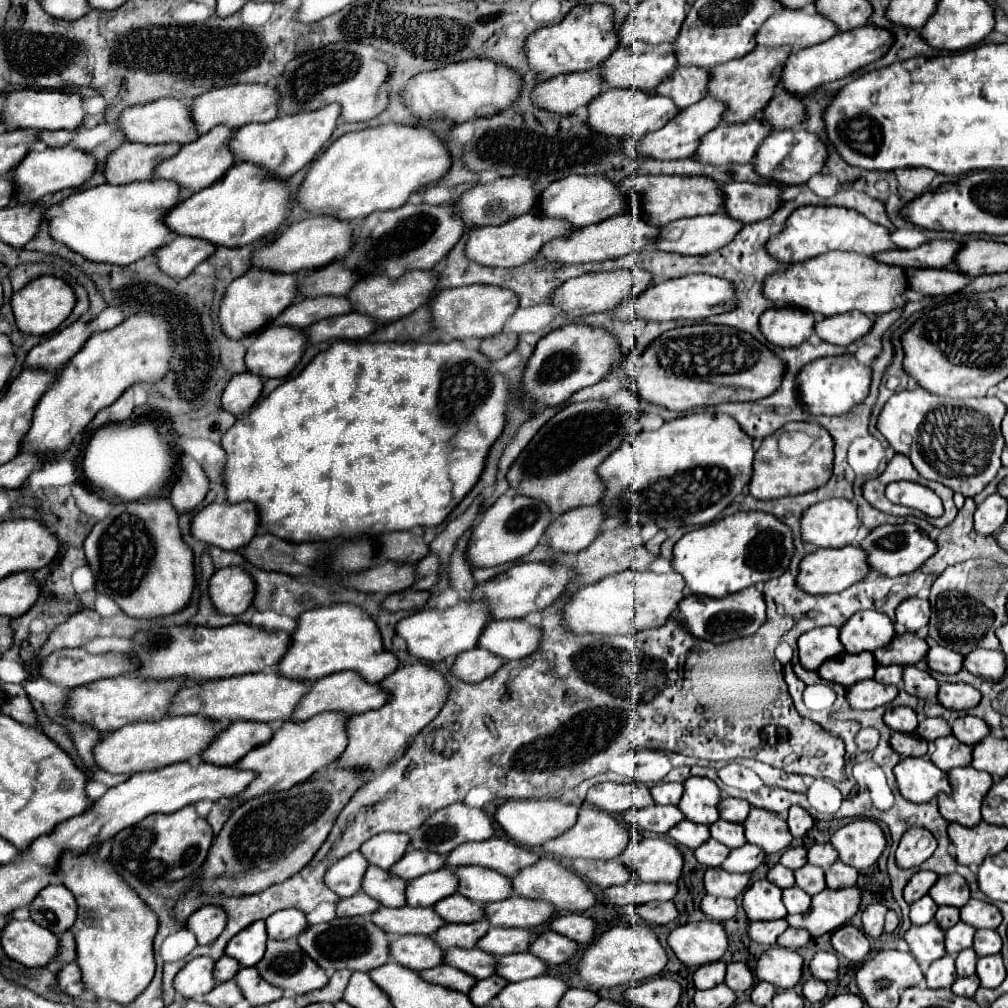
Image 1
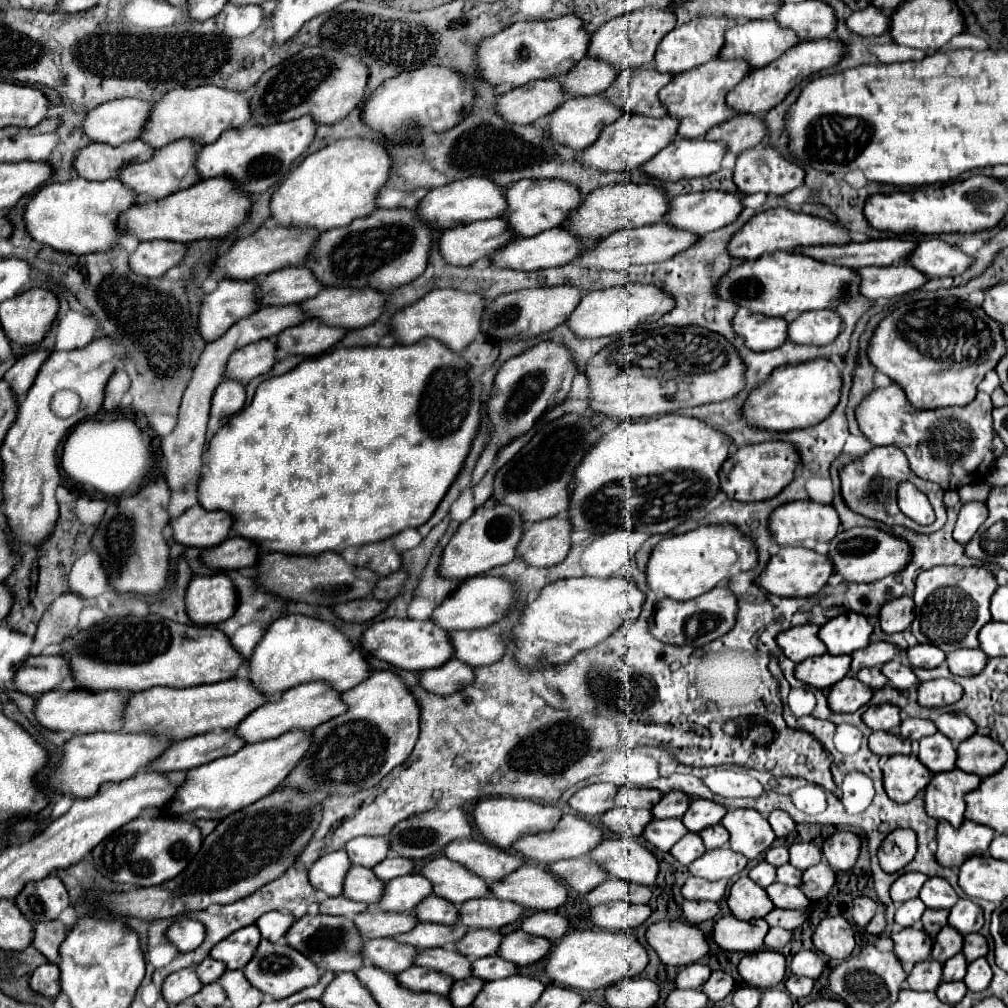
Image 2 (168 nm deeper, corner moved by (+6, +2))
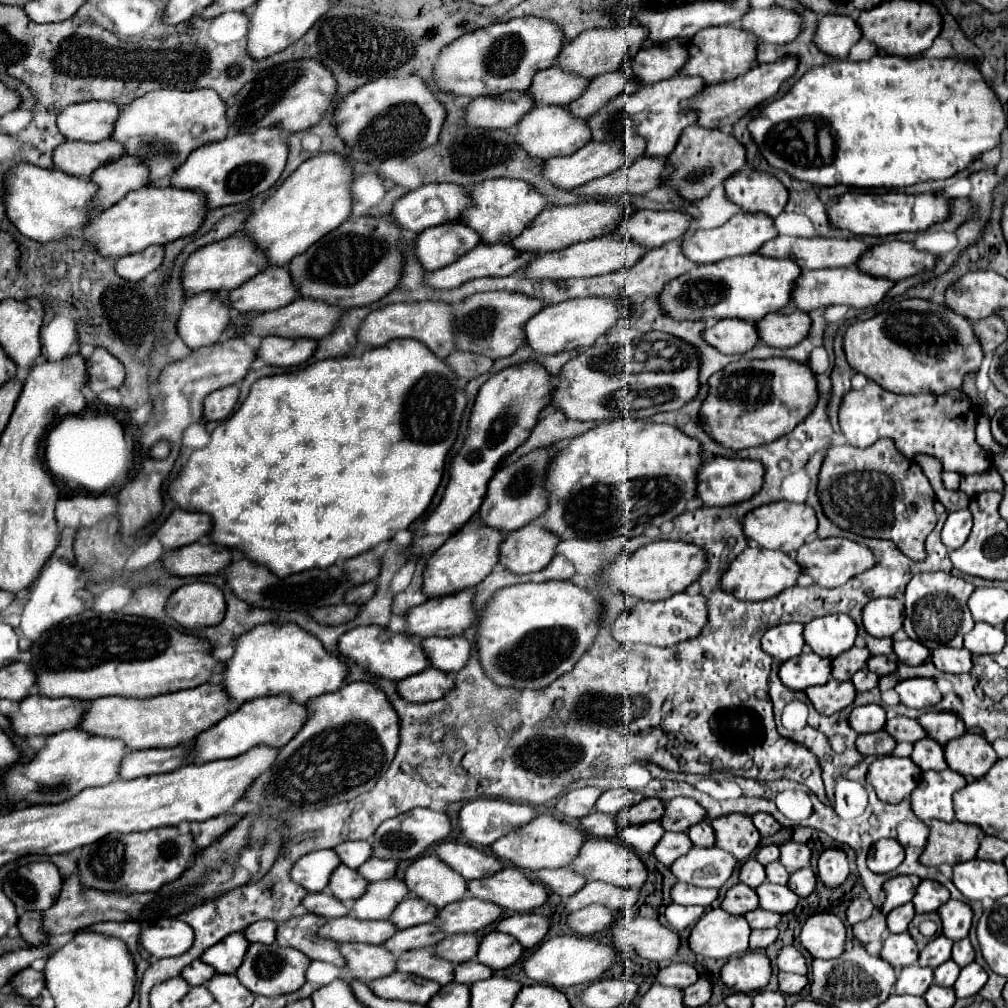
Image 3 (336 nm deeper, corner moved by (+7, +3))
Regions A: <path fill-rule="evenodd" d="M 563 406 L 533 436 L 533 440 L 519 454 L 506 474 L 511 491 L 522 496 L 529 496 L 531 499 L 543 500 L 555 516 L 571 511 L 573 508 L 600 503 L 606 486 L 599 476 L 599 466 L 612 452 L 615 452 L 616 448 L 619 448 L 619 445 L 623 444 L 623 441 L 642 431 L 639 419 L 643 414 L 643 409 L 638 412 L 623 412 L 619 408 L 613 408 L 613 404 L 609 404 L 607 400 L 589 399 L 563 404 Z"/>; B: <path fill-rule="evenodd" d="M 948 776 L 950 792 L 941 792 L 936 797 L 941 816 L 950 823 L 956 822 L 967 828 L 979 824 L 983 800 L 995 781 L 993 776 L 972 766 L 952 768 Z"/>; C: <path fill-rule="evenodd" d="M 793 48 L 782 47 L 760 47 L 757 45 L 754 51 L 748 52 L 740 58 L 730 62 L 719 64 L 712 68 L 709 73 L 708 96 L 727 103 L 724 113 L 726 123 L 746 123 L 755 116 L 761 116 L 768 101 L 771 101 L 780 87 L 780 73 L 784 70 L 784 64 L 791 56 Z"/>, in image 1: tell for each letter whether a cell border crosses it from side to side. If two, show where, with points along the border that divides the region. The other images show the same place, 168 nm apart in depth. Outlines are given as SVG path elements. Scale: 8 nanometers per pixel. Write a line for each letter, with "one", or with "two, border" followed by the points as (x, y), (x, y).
A: one
B: one
C: one

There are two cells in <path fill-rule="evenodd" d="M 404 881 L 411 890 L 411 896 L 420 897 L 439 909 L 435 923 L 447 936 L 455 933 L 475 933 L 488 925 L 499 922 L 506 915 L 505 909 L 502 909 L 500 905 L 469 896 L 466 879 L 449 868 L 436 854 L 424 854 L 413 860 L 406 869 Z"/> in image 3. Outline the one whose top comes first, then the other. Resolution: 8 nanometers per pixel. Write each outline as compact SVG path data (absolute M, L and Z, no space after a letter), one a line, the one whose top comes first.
M424 854L413 860L412 864L406 869L404 881L411 890L411 896L420 897L420 899L424 899L427 903L435 905L439 910L443 909L445 905L461 901L468 896L466 879L457 871L449 868L436 854Z
M468 895L461 901L455 901L440 909L435 923L447 936L455 933L475 933L499 922L504 915L505 909L500 905Z

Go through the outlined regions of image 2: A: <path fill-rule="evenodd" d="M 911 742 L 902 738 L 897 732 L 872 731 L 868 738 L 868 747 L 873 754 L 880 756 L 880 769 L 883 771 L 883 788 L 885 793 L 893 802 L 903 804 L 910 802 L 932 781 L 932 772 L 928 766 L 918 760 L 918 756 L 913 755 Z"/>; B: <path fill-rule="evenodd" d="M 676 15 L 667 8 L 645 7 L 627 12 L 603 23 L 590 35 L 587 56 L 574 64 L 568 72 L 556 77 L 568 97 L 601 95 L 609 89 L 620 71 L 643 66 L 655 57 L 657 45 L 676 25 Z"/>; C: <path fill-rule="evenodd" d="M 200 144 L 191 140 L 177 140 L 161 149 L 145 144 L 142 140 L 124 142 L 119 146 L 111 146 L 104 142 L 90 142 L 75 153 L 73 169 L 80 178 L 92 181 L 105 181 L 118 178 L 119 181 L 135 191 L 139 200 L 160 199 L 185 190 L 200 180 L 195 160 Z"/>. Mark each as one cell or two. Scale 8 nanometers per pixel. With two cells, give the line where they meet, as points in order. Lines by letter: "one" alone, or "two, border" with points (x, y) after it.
A: two, border (911, 754), (899, 753), (881, 758)
B: two, border (587, 56), (598, 57), (620, 70)
C: two, border (154, 149), (152, 156), (144, 161), (134, 161), (125, 165), (118, 173), (118, 177)

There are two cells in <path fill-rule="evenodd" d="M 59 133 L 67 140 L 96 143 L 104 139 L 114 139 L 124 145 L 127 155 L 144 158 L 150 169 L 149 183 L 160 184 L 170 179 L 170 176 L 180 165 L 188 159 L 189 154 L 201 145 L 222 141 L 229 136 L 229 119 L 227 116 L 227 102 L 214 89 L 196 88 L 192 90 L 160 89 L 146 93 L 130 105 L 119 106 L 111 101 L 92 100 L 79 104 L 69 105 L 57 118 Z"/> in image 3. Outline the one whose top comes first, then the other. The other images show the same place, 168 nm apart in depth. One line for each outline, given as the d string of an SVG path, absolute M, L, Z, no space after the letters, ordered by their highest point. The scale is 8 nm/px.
M175 88L151 91L144 97L135 99L130 105L123 106L111 139L124 145L127 155L141 157L147 161L150 169L149 183L154 185L164 182L160 180L164 177L166 180L170 179L170 176L188 159L192 151L201 145L222 141L227 136L229 136L227 102L214 89L196 88L186 91Z
M102 100L69 105L57 118L59 133L67 140L78 142L110 139L121 108L117 103Z

